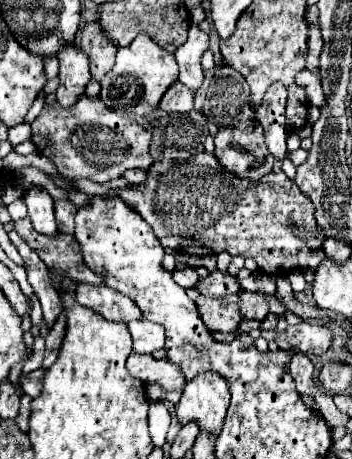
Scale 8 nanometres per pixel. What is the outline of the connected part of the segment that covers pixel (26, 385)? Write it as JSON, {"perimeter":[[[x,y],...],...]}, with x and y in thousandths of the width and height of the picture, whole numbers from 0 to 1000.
{"perimeter":[[[108,802],[108,806],[97,806],[97,810],[85,810],[85,815],[74,815],[68,824],[63,824],[63,850],[68,850],[68,858],[80,858],[85,867],[102,867],[102,863],[114,863],[114,854],[119,854],[119,841],[125,841],[125,810],[131,810],[131,802]]]}

